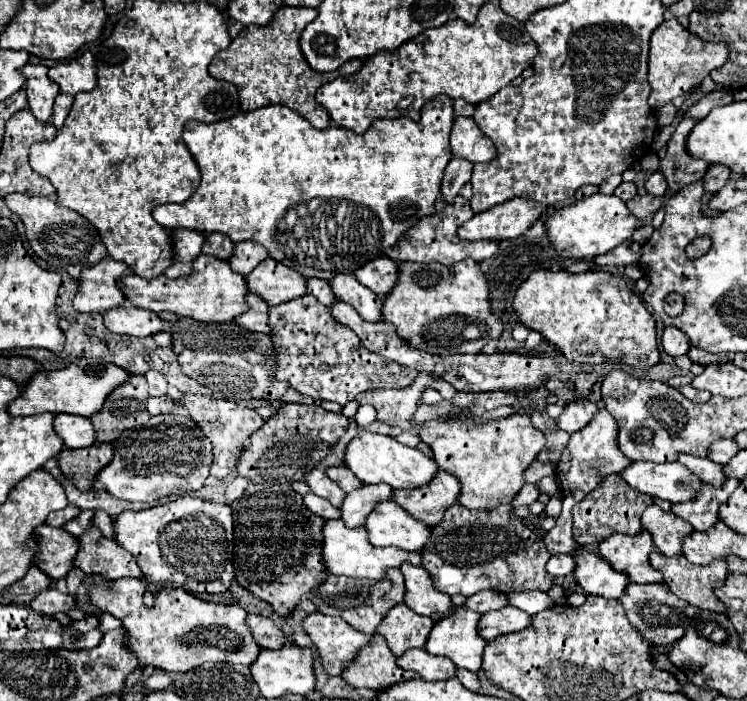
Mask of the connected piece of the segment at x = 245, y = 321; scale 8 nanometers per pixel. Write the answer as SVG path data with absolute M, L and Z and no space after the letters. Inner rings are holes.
M248 294L246 296L250 310L244 312L242 316L236 318L236 322L248 330L254 332L264 332L270 334L270 322L268 322L268 304L262 302L262 298L258 298L258 294Z

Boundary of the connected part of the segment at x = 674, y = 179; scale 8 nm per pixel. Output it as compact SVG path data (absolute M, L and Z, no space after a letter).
M686 118L676 126L676 132L668 142L668 152L660 160L660 170L664 172L668 180L668 188L672 192L678 192L688 184L702 180L702 176L708 170L708 162L692 158L690 152L686 150L686 138L694 128L694 124L696 124L694 120Z

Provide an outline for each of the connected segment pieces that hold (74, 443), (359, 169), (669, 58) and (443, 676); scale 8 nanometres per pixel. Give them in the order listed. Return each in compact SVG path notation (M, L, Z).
M56 414L54 430L64 440L68 448L88 448L96 444L96 434L90 418L70 416L70 414Z
M440 94L422 106L420 122L414 122L408 116L402 116L398 120L376 120L370 126L370 130L366 130L364 134L356 134L356 132L340 128L340 126L330 126L326 130L318 130L318 128L310 126L310 122L306 122L306 118L302 118L298 112L294 112L286 106L280 106L280 104L278 106L266 106L266 108L260 108L254 112L240 112L228 120L214 122L214 124L202 124L202 122L190 120L184 126L184 142L186 142L188 150L192 152L196 164L200 166L202 182L200 182L198 190L192 194L192 198L188 198L182 204L158 206L152 212L152 216L160 226L164 226L168 230L188 228L188 230L198 230L204 234L222 232L222 234L230 236L232 242L254 240L254 242L262 244L274 260L298 270L306 278L328 280L328 278L334 278L334 274L354 274L358 270L358 266L364 266L366 262L382 256L384 250L388 250L390 246L398 246L400 238L406 236L406 230L414 228L420 222L420 218L434 214L434 204L442 196L444 168L452 160L452 150L450 150L450 142L448 142L452 122L454 122L454 106L452 104L454 104L454 100L450 96Z
M676 18L664 20L658 30L654 30L650 40L650 58L648 58L648 82L652 86L648 104L654 110L660 110L676 96L688 92L698 86L714 68L722 66L730 56L730 48L726 42L702 42L702 38L694 38Z
M412 648L398 658L398 666L416 672L424 680L452 680L456 678L456 666L448 658L434 656L424 648Z

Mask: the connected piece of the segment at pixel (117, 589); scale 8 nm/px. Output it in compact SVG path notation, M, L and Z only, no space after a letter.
M124 577L108 582L108 586L98 586L90 590L90 602L98 606L104 612L110 612L112 616L120 618L128 636L132 650L138 654L140 664L146 666L156 666L168 672L188 672L204 662L230 662L230 664L242 664L242 666L252 666L254 660L260 654L260 646L254 642L250 634L250 626L246 626L246 612L238 604L214 604L200 600L186 590L180 588L168 588L162 590L156 596L156 606L148 608L144 606L142 597L145 585L137 578Z

